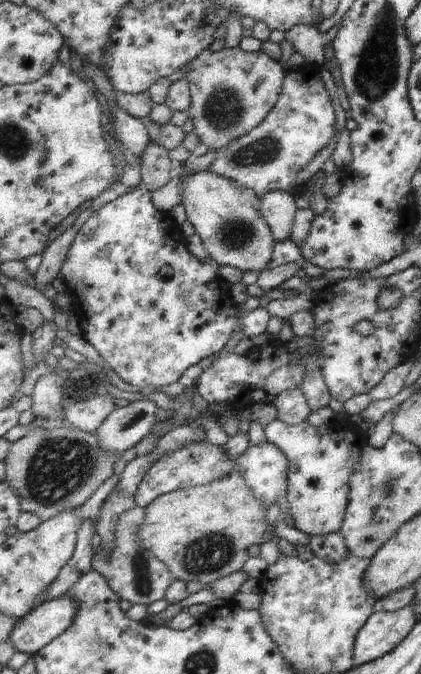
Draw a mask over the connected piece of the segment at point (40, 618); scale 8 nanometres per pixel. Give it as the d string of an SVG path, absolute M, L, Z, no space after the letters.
M69 596L48 600L15 622L11 644L17 652L34 657L55 638L69 630L78 615L78 604Z

